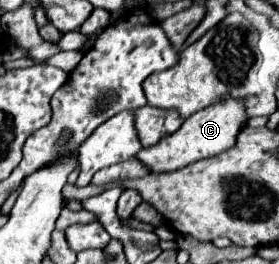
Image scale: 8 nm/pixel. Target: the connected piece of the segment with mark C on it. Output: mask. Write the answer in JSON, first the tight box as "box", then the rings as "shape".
{"box":[137,98,247,172],"shape":[[[225,98],[225,100],[217,102],[215,106],[207,106],[207,110],[199,110],[197,114],[191,114],[191,118],[187,118],[175,134],[171,134],[169,138],[161,140],[159,144],[155,144],[151,148],[143,148],[137,154],[137,158],[153,172],[171,172],[171,170],[187,166],[189,162],[203,160],[203,158],[215,156],[219,152],[225,152],[227,148],[231,148],[235,144],[237,134],[243,130],[245,122],[247,122],[245,110],[247,110],[245,100]]]}

